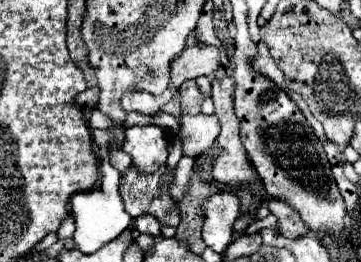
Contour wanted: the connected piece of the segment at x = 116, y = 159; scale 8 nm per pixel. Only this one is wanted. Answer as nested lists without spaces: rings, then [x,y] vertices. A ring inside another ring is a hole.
[[[119,148],[119,150],[115,150],[115,152],[111,152],[111,164],[119,170],[119,174],[123,176],[127,170],[129,170],[129,166],[131,166],[131,158],[123,152],[123,148]]]

